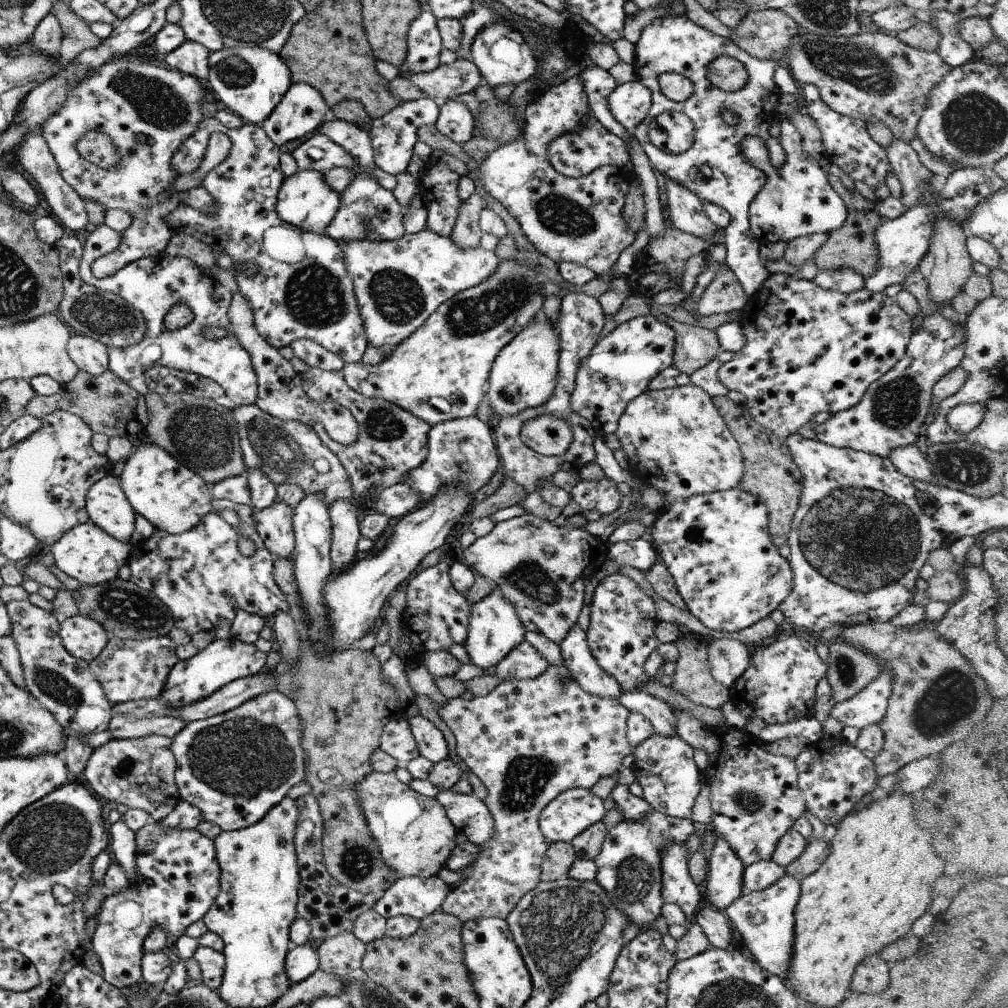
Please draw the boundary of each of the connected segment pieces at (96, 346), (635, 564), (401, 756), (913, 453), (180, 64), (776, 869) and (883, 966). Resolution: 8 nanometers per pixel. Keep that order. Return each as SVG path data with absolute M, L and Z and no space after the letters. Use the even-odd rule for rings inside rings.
M77 334L69 338L68 356L80 372L98 376L108 369L108 352L110 348L103 342Z
M641 538L630 542L607 544L606 554L607 558L615 560L619 565L628 565L642 572L649 571L659 557L654 546Z
M394 719L388 721L382 731L379 748L393 756L402 766L419 755L408 721Z
M916 445L894 449L889 459L902 474L914 480L936 484L932 465Z
M186 40L176 50L169 52L164 60L172 69L206 80L210 72L210 53L202 43Z
M772 859L752 863L750 866L745 867L742 894L764 890L772 886L785 874L785 868L776 864Z
M879 953L866 957L856 968L850 992L878 994L890 984L890 967Z

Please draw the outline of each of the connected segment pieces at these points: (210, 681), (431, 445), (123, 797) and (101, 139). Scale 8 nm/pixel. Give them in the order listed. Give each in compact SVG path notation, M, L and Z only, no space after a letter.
M234 638L214 640L204 650L198 651L196 656L185 661L179 660L174 665L159 700L173 709L204 700L226 683L258 674L266 669L267 656L266 653L258 650L255 644L248 644Z
M469 416L464 418L450 419L431 427L428 433L427 450L425 461L407 475L402 483L410 485L420 496L421 504L426 504L444 486L456 485L462 487L467 493L476 492L489 482L491 476L498 470L498 453L494 445L493 430L478 417Z
M148 735L142 738L114 739L93 749L81 780L88 783L98 799L114 800L129 809L145 810L154 821L161 821L182 800L176 781L177 762L171 751L174 737Z
M86 131L76 141L75 147L82 158L104 170L114 169L119 164L119 152L115 144L100 131Z

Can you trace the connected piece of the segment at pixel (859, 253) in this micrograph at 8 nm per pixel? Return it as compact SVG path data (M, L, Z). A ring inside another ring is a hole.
M828 174L827 177L830 186L832 186L832 188L838 193L838 196L840 196L840 198L845 202L847 208L847 219L840 228L837 228L828 234L829 237L815 252L813 257L820 271L836 270L842 267L848 267L855 270L858 274L861 274L864 278L867 278L878 270L879 252L877 242L875 241L875 234L882 220L888 219L881 217L877 210L874 209L874 202L864 199L864 197L860 195L859 191L856 189L848 190L848 188L845 188L842 180L839 179L837 175Z

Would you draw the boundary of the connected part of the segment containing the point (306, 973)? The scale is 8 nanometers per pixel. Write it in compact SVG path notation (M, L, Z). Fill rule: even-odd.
M309 944L291 946L285 958L285 973L291 983L306 980L319 969L316 947Z

